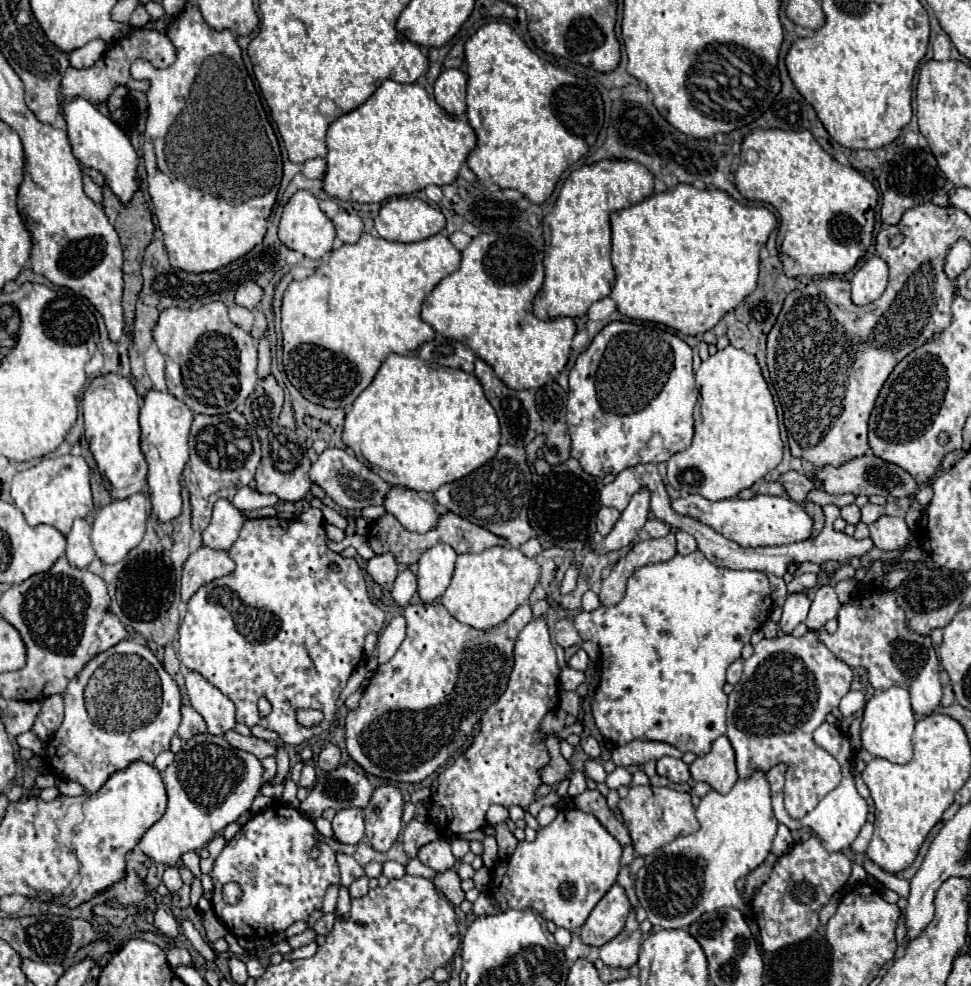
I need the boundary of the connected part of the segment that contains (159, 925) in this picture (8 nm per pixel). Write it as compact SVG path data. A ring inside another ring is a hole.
M157 909L154 915L154 925L162 934L175 939L179 933L178 926L176 926L178 923L173 916L169 915L163 909Z

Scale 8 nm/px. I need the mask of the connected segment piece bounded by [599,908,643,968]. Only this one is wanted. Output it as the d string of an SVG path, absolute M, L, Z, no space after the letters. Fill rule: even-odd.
M633 908L627 916L625 928L613 940L609 940L607 944L603 944L599 948L599 958L607 966L617 966L617 968L633 966L637 962L637 956L639 956L641 940L643 940L643 936L641 936L639 922L637 922L635 908Z

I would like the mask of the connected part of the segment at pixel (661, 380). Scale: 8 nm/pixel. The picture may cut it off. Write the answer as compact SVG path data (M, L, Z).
M609 322L591 342L591 346L577 356L575 366L569 372L569 398L567 398L567 428L571 436L571 456L581 462L585 472L589 472L595 478L603 478L607 474L617 476L621 470L645 464L645 462L667 462L675 452L681 452L691 446L693 440L693 408L699 398L699 390L695 386L695 376L693 376L693 350L689 344L685 344L679 336L667 332L661 328L661 324L649 324L649 322Z

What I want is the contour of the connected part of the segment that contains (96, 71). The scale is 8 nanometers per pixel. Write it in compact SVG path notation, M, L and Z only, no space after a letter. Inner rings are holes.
M133 28L133 32L127 38L117 40L115 46L109 48L95 66L87 68L87 70L67 68L67 72L63 76L63 96L85 96L91 104L97 104L97 102L107 100L111 90L119 84L127 86L129 90L147 90L149 88L147 80L133 80L129 74L129 66L137 58L145 58L155 68L167 68L169 64L173 64L173 44L169 44L169 38L157 30L147 32L147 30Z

